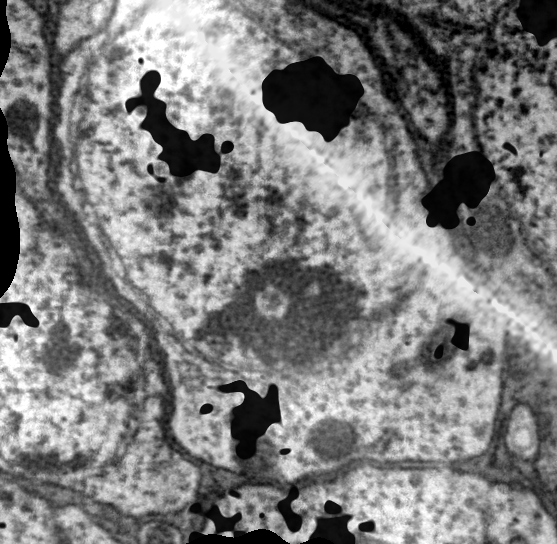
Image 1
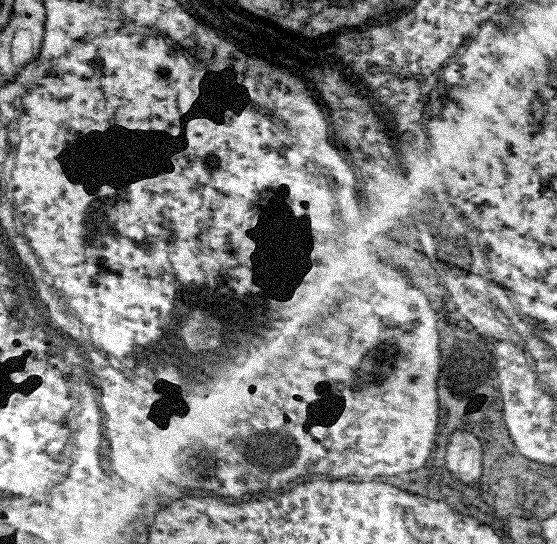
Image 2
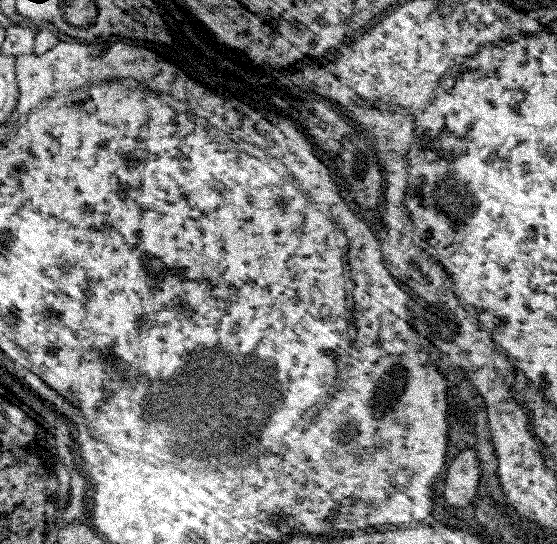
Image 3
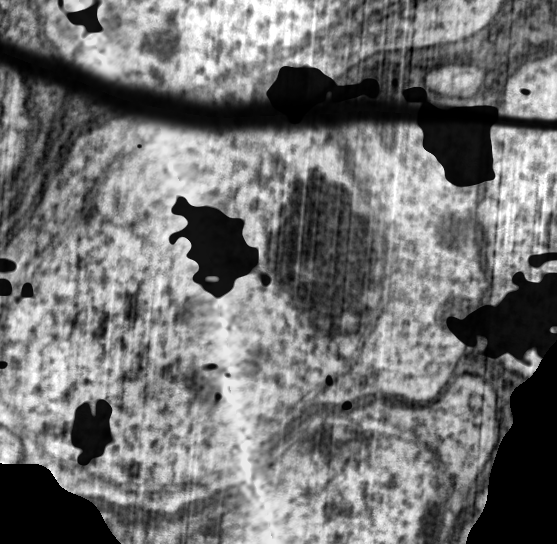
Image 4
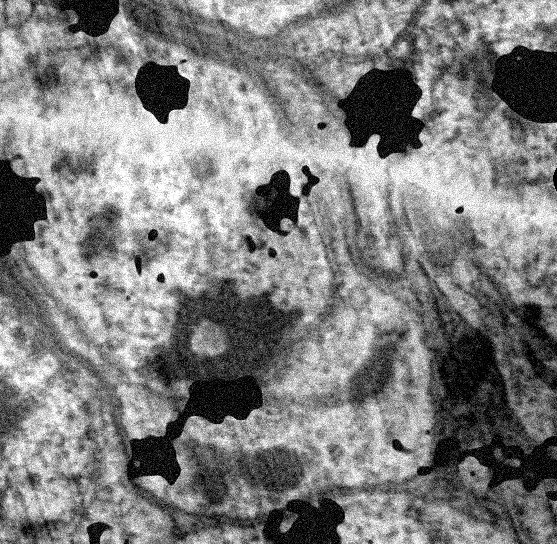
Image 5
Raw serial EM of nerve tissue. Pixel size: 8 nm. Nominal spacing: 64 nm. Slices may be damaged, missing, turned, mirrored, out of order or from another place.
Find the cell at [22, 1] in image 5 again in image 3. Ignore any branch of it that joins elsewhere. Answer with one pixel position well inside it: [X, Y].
[45, 40]

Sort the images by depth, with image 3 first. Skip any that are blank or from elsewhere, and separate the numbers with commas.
3, 4, 1, 2, 5

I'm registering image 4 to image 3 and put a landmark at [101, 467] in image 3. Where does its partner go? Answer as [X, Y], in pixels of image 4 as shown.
[364, 391]

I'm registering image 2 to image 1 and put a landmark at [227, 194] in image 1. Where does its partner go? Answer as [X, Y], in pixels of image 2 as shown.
[157, 222]

